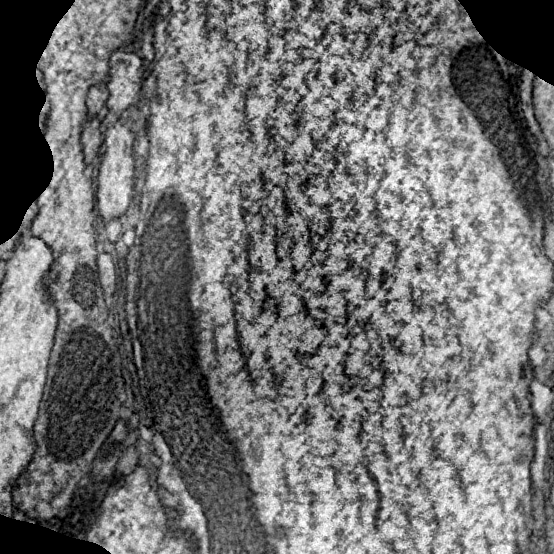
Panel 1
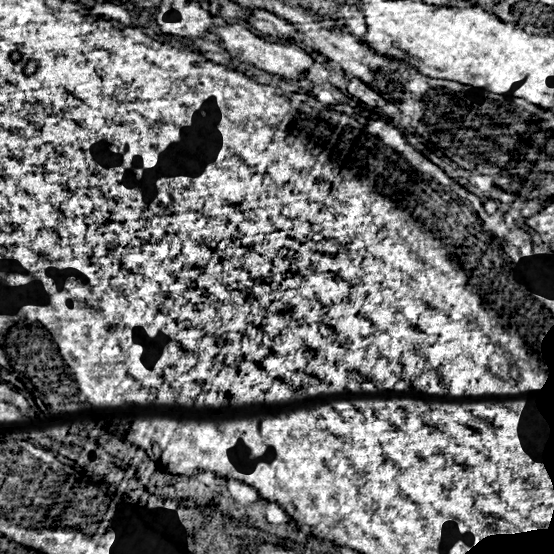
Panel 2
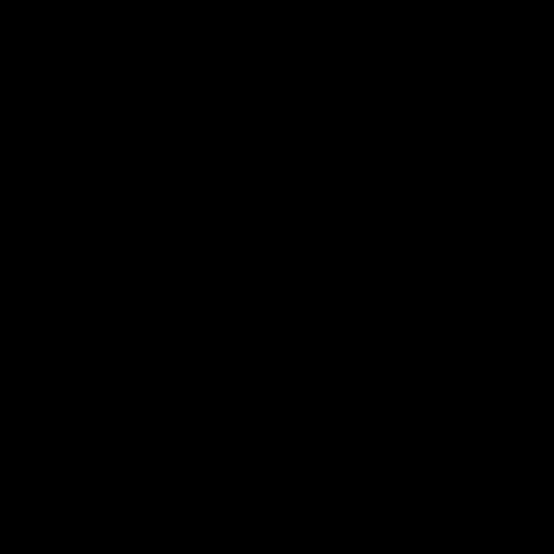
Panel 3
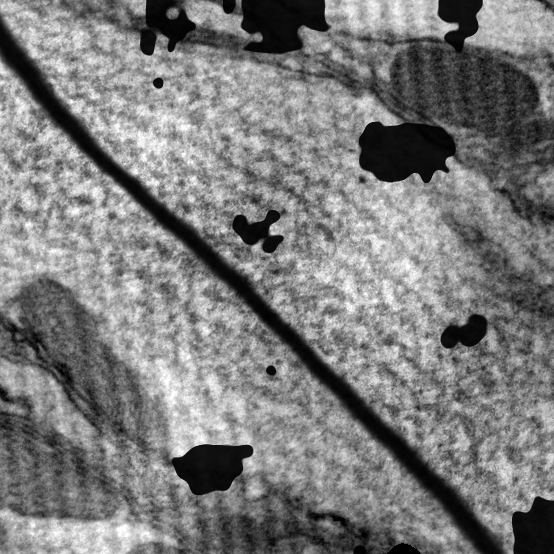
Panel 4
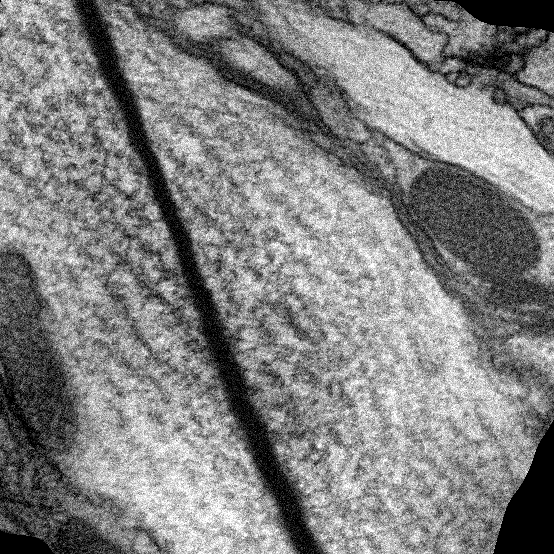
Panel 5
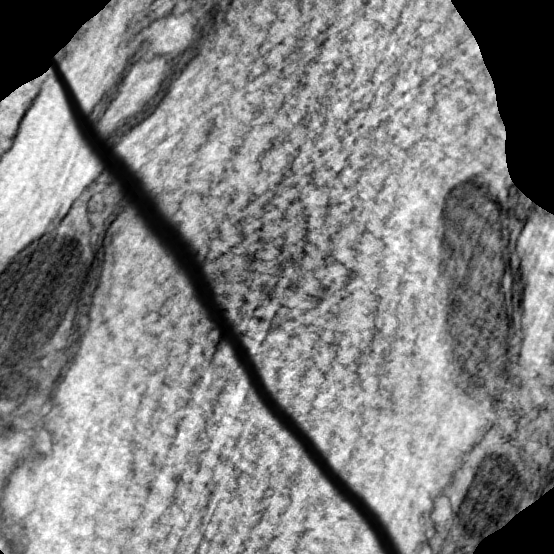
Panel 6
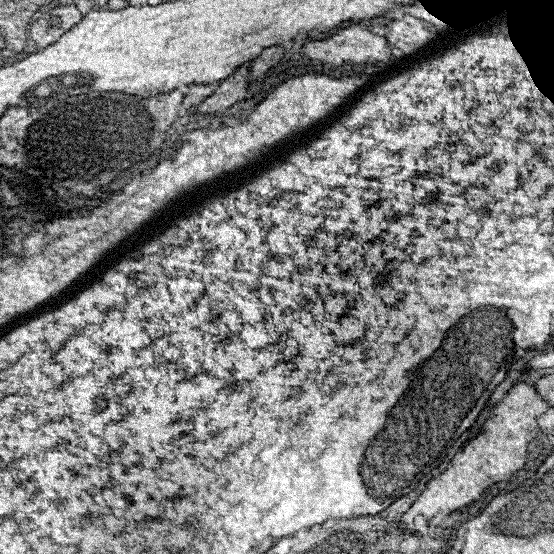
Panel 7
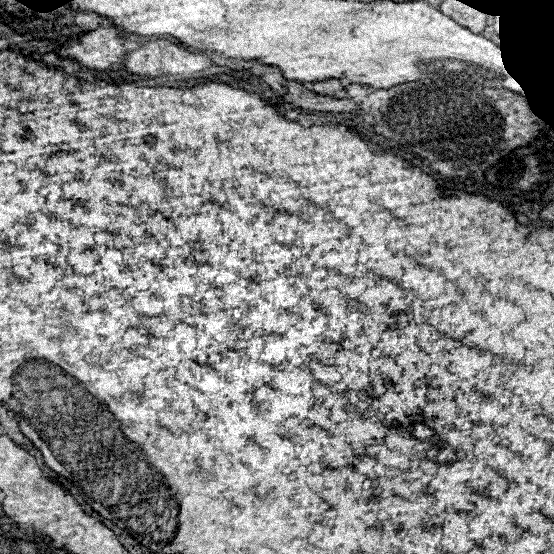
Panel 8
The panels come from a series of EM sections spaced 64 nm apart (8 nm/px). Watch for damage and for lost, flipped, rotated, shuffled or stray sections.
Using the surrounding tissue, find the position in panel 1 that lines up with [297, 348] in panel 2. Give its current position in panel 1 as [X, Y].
[353, 323]

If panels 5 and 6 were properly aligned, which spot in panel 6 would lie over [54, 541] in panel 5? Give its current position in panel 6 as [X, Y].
[517, 469]

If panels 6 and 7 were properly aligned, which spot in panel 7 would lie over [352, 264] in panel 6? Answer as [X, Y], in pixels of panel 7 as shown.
[366, 294]

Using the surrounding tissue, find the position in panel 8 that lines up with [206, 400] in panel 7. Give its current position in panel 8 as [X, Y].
[320, 429]

